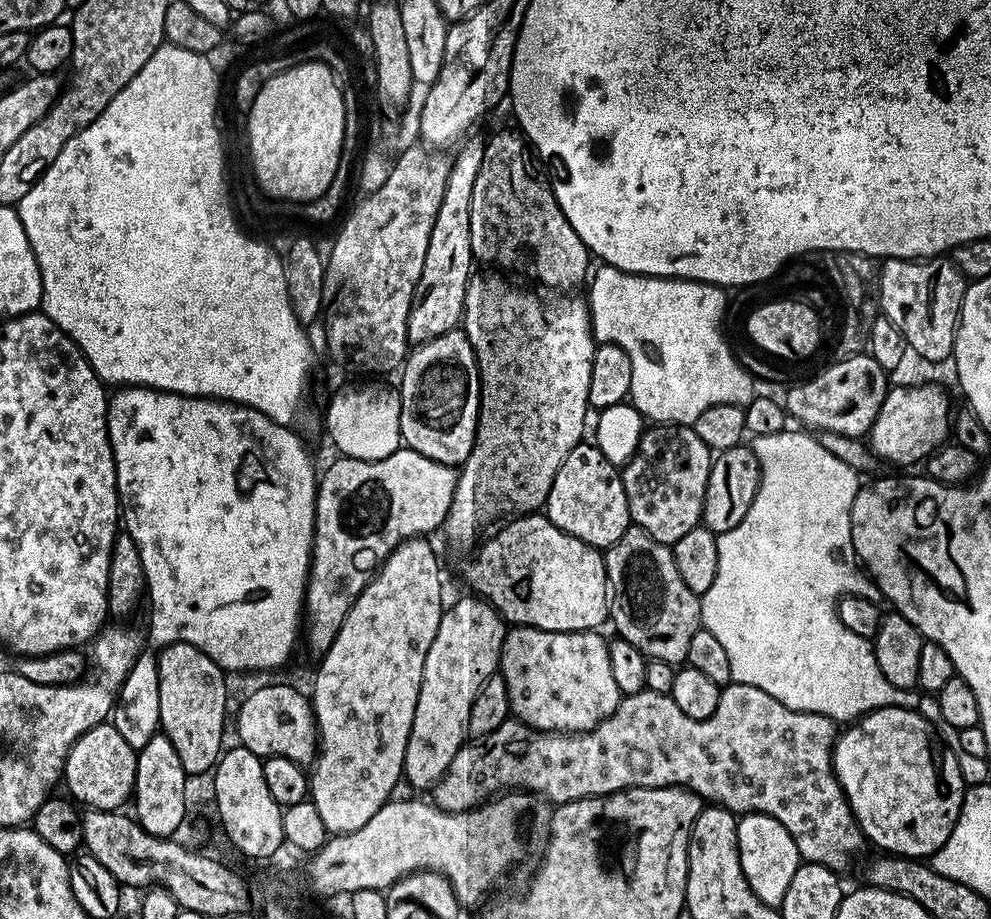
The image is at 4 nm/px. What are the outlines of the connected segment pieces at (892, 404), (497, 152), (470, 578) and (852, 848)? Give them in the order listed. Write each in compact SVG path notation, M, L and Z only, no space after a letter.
M938 384L889 387L870 433L872 448L882 459L892 464L916 464L921 459L921 463L949 439L954 408L948 405L948 396Z
M519 131L496 132L487 137L482 167L474 182L474 198L470 198L472 255L479 263L497 264L505 268L500 269L505 273L517 272L564 292L560 294L568 294L571 288L589 279L590 253L574 226L566 222L549 181L540 180L532 169L532 160L534 164L530 145Z
M525 514L507 521L505 528L500 528L484 545L481 543L475 549L476 553L472 556L472 561L464 568L464 580L469 584L471 591L479 596L481 600L488 601L505 621L512 626L523 626L526 628L537 628L538 630L550 630L551 632L591 632L599 629L600 623L607 621L610 616L610 593L608 590L608 575L604 565L604 552L599 548L592 548L586 542L558 530L554 522L548 520L544 514Z
M735 682L723 685L718 698L718 710L713 716L705 720L695 720L689 718L687 714L682 714L678 702L674 702L674 698L670 694L663 696L645 690L624 696L620 701L618 710L614 710L614 714L610 714L610 718L606 718L598 726L594 726L594 730L589 732L540 732L518 719L509 718L504 720L502 726L498 726L498 730L494 730L479 742L465 743L464 747L458 750L458 754L454 754L454 762L450 762L446 774L442 774L442 778L436 783L436 787L431 789L430 800L443 812L465 812L470 808L477 808L479 804L483 804L509 790L535 792L536 795L544 797L553 805L559 806L566 802L574 802L591 796L605 796L615 792L625 792L627 788L674 788L683 786L709 805L719 806L737 814L761 812L770 818L778 818L778 822L782 822L782 826L786 826L786 830L790 830L790 838L794 838L794 842L798 846L801 861L809 864L821 864L834 873L844 874L844 871L855 862L856 851L862 846L865 847L866 841L864 831L858 826L858 822L848 805L848 800L844 796L842 786L832 769L832 747L836 744L837 735L837 721L826 718L822 714L790 710L786 706L782 706L782 702L778 702L778 698L770 698L770 694L766 694L766 690L758 690L758 686L746 686Z

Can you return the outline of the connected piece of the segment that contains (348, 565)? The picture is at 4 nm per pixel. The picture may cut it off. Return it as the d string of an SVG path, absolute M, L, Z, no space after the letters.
M401 446L389 457L378 461L362 461L341 455L328 469L323 469L316 486L316 529L312 539L312 565L308 571L308 588L304 591L302 636L316 658L330 650L330 642L338 634L350 606L376 575L384 559L405 540L427 537L427 532L443 529L444 519L454 500L457 469L450 464L434 462L426 454Z

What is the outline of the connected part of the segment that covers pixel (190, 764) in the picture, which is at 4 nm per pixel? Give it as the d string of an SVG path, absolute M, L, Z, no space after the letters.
M168 644L159 649L156 656L156 711L160 714L160 732L174 742L174 750L178 750L178 759L189 777L211 773L225 747L224 715L228 712L228 684L224 679L224 669L206 658L198 646Z

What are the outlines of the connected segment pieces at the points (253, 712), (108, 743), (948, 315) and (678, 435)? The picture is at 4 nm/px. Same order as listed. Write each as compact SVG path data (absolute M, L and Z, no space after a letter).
M268 684L265 688L256 688L240 704L236 712L236 736L246 750L261 758L281 756L290 758L290 762L301 766L311 765L318 751L316 735L316 717L312 714L312 706L307 695L304 696L296 688L288 684Z
M105 722L86 730L70 750L62 777L68 783L67 795L77 805L97 812L114 812L123 809L124 803L133 799L136 790L136 754L123 740L122 734L114 730L110 722Z
M948 258L890 260L880 264L879 311L904 335L904 343L934 362L947 361L956 341L956 324L966 281Z
M691 426L645 427L638 450L622 468L632 524L646 530L650 538L669 546L690 534L690 530L701 527L706 482L710 482L713 459L712 449L694 434Z

